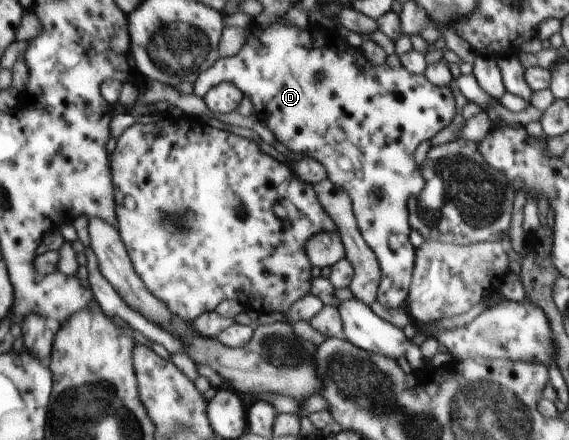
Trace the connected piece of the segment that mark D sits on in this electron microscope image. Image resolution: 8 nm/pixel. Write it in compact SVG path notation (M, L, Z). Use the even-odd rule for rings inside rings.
M281 18L270 25L267 30L262 30L255 22L250 26L249 39L236 56L220 57L209 69L206 69L193 82L193 92L198 98L203 99L206 93L220 83L234 83L239 89L242 89L244 96L251 98L255 115L275 134L278 141L280 141L291 152L307 153L308 157L318 159L327 170L327 178L330 179L336 186L345 190L352 199L353 211L359 231L362 233L366 244L374 251L379 262L381 277L379 282L379 289L377 292L376 302L388 308L405 307L407 296L409 293L409 286L412 282L413 268L415 263L415 246L410 242L409 234L412 230L409 223L409 210L407 207L407 200L410 196L420 196L428 186L425 181L420 168L415 161L416 147L423 142L431 141L442 129L445 129L453 122L456 113L456 101L452 94L450 86L439 87L432 84L426 77L425 73L419 75L410 73L405 67L390 68L387 64L373 65L358 48L349 46L339 32L334 32L332 29L321 27L317 24L311 24L304 30L296 27L291 27L284 23ZM374 190L380 190L380 195L376 196Z

